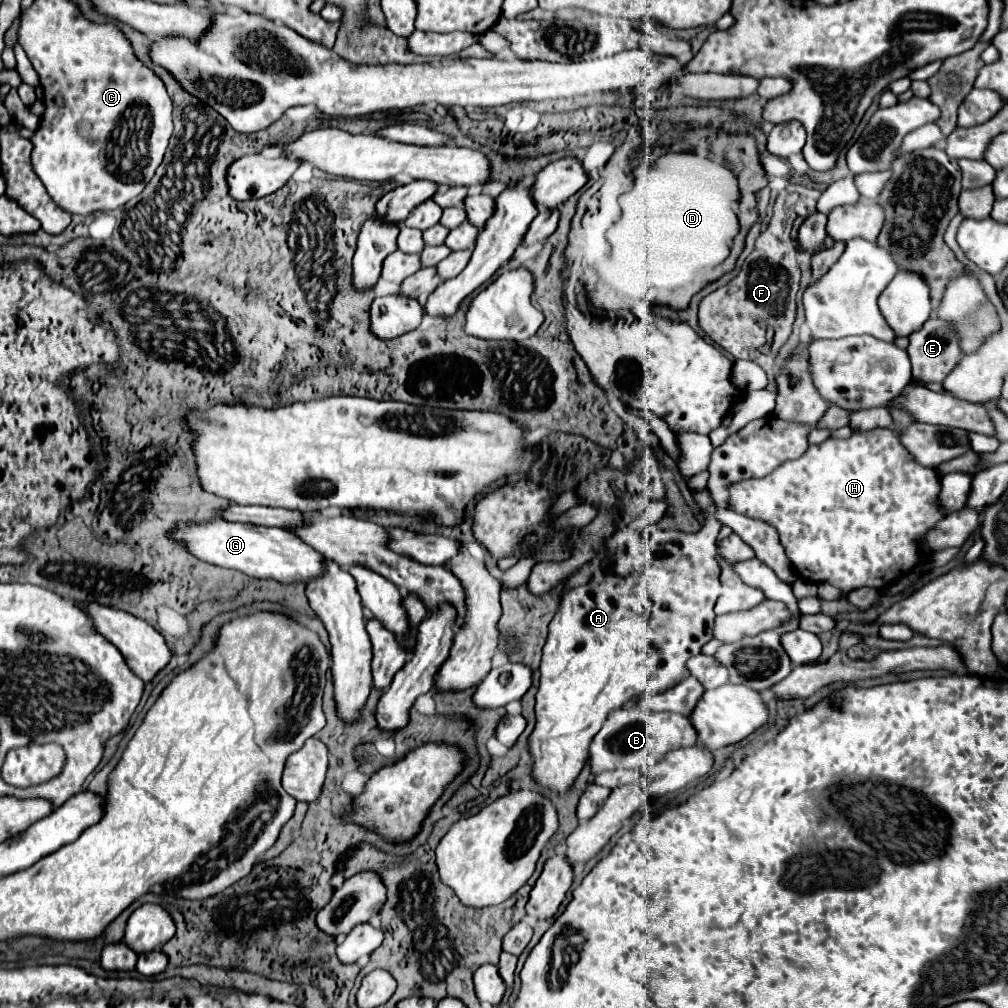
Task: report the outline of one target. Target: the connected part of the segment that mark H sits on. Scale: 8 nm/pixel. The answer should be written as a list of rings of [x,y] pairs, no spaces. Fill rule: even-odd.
[[[885,428],[855,432],[847,440],[827,438],[817,446],[809,446],[799,460],[781,464],[769,476],[743,480],[729,488],[731,510],[777,528],[781,544],[801,578],[829,582],[845,594],[863,586],[883,588],[925,558],[923,538],[943,518],[937,506],[939,490],[937,472],[915,464],[897,434]]]

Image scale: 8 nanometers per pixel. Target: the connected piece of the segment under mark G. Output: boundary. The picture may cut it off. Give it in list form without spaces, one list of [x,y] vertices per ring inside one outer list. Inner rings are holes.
[[[227,520],[177,522],[177,526],[167,536],[173,542],[183,544],[185,550],[197,560],[221,568],[239,570],[253,578],[273,578],[279,582],[307,582],[325,572],[323,556],[283,528],[239,524]]]

